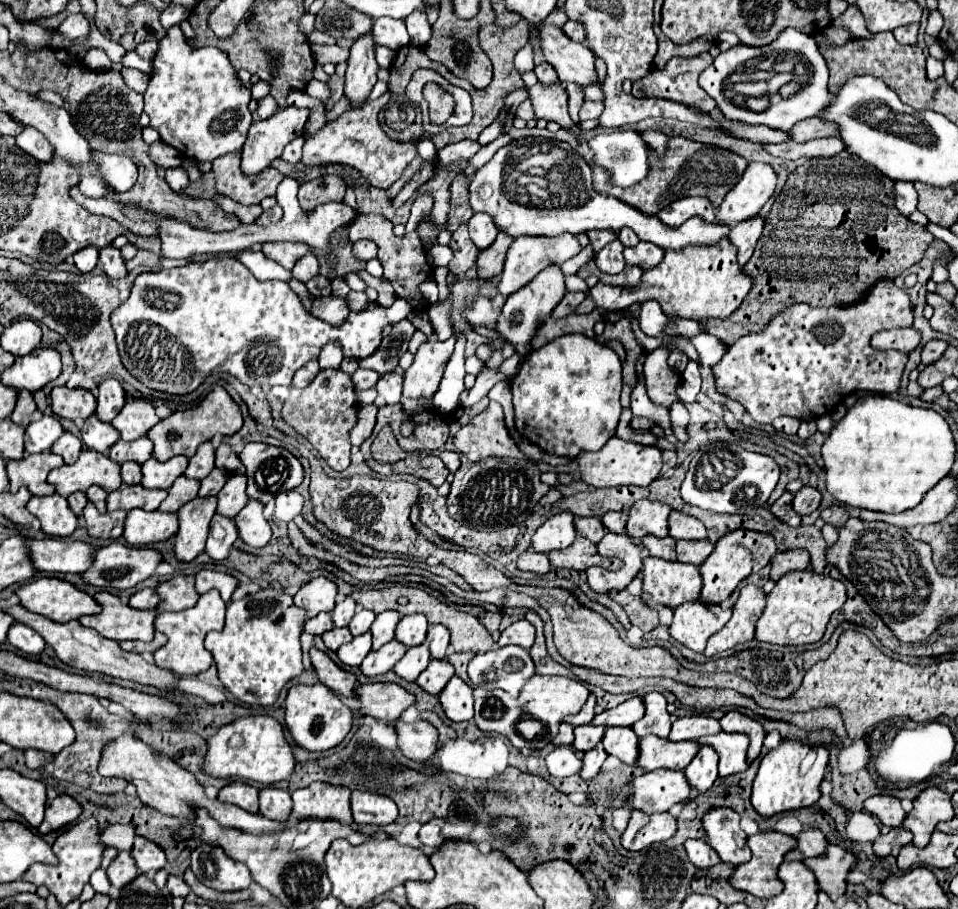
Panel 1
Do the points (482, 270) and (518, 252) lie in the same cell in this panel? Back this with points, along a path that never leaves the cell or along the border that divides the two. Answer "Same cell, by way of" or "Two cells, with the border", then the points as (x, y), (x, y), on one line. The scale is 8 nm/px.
Two cells, with the border (497, 279), (500, 278), (500, 274), (502, 273), (504, 267), (507, 251), (509, 250), (509, 247), (513, 244), (514, 238)

